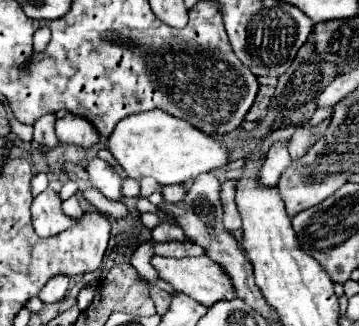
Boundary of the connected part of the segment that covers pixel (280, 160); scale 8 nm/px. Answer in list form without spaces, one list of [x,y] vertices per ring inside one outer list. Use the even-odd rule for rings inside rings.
[[[276,142],[276,144],[272,146],[272,150],[266,154],[264,164],[262,164],[260,172],[258,172],[258,182],[260,182],[262,186],[266,186],[266,188],[276,186],[280,174],[284,172],[284,168],[290,166],[292,158],[290,158],[290,154],[286,152],[286,146],[288,146],[286,142]]]

